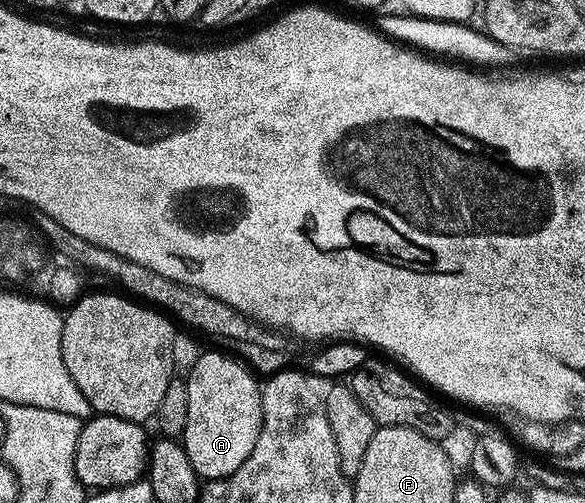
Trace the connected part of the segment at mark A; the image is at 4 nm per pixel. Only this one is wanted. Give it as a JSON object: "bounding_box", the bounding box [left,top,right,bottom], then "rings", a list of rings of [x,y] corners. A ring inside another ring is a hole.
{"bounding_box":[182,350,261,480],"rings":[[[211,350],[203,354],[191,366],[191,374],[186,375],[189,388],[189,420],[185,420],[185,432],[182,436],[182,444],[189,456],[189,464],[193,464],[200,479],[210,480],[224,478],[245,460],[249,460],[249,452],[253,452],[253,444],[257,444],[257,436],[261,432],[261,382],[258,377],[238,357],[230,358],[219,350]]]}

